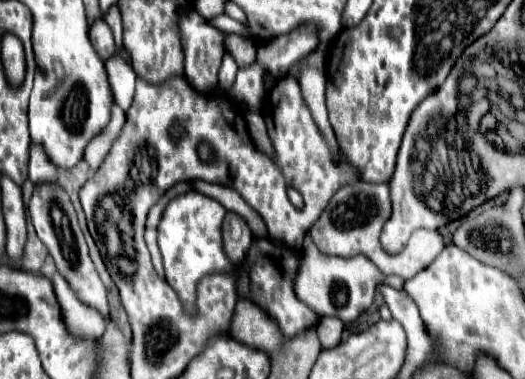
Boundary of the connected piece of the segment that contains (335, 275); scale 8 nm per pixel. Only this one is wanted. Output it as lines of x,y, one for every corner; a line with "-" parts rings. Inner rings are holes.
305,235
302,253
304,259
302,259
302,269
298,271
296,291
298,297
302,297
302,301
306,301
306,305
310,305
322,317
332,315
332,317
340,317
342,321
354,321
362,311
366,311
372,305
378,283
386,283
398,290
403,289
402,278
396,275
385,276
378,271
378,267
370,259
362,255
356,257
322,255
308,235

